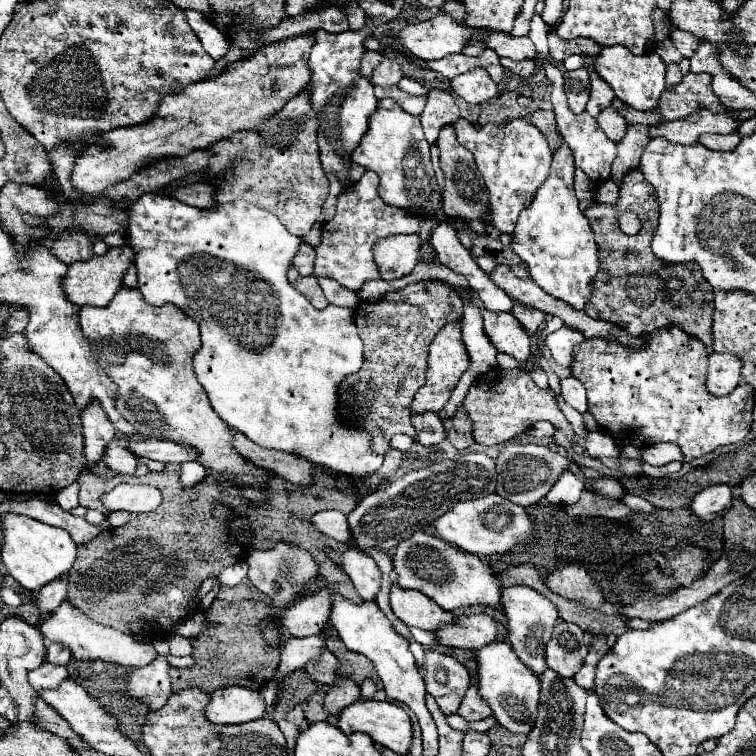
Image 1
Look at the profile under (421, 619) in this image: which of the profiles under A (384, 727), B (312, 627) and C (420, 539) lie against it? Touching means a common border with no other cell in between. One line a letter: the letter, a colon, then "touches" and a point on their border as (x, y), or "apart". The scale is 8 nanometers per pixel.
A: apart
B: apart
C: touches (426, 595)

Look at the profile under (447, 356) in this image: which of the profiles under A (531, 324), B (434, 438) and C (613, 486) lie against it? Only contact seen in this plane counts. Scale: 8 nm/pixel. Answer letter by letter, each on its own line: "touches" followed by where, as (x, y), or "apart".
A: apart
B: touches (426, 412)
C: apart

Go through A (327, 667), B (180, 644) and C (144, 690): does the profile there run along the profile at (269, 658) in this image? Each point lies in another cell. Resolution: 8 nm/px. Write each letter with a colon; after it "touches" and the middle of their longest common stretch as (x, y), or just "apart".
A: apart
B: touches (191, 646)
C: touches (170, 680)

